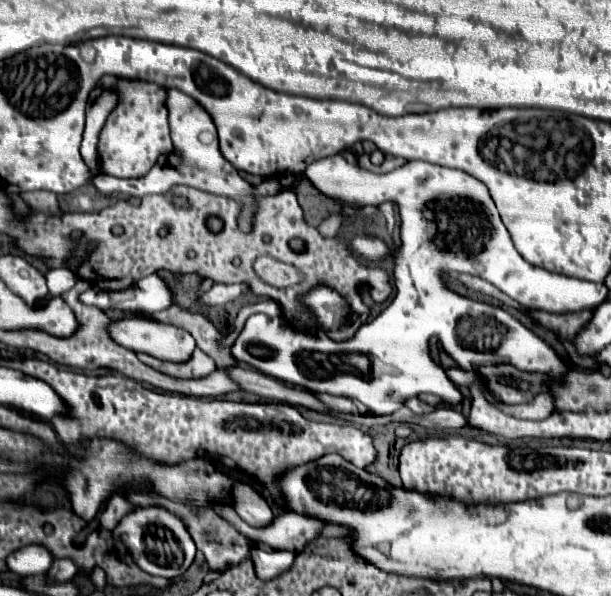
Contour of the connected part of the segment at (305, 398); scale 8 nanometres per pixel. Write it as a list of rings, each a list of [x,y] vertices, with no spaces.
[[[228,366],[224,368],[224,372],[228,372],[228,376],[246,392],[252,392],[252,394],[258,394],[266,400],[276,400],[276,402],[288,402],[292,406],[296,404],[302,404],[306,408],[312,408],[312,410],[320,410],[320,412],[332,412],[332,414],[338,414],[334,410],[330,410],[324,402],[320,402],[314,394],[306,392],[306,390],[300,390],[300,388],[292,388],[276,378],[270,378],[254,368],[242,368],[242,366]]]

